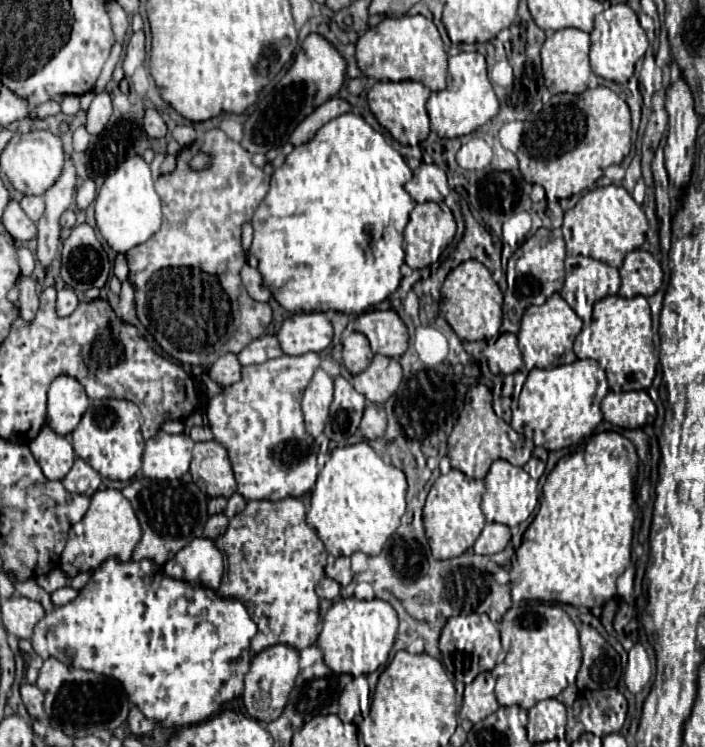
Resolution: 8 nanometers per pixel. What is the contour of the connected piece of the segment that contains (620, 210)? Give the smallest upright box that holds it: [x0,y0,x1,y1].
[564,185,648,267]

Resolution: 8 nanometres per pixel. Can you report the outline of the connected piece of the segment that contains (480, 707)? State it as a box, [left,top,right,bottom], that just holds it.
[460,671,500,723]

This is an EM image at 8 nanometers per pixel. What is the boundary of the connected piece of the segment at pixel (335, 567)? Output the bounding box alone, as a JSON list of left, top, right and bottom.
[326,557,352,587]

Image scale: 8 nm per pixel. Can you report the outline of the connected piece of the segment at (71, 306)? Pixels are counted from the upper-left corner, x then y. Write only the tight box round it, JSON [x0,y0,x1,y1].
[56,287,78,317]

